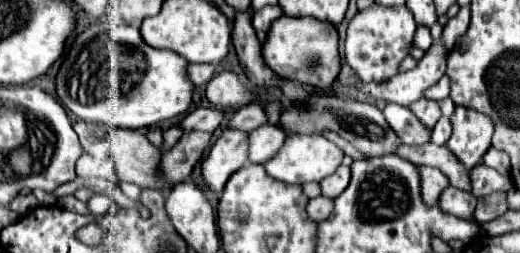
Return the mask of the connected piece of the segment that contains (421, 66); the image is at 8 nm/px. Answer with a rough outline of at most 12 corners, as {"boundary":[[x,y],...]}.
{"boundary":[[438,38],[416,68],[386,82],[360,82],[366,96],[410,106],[446,72]]}

